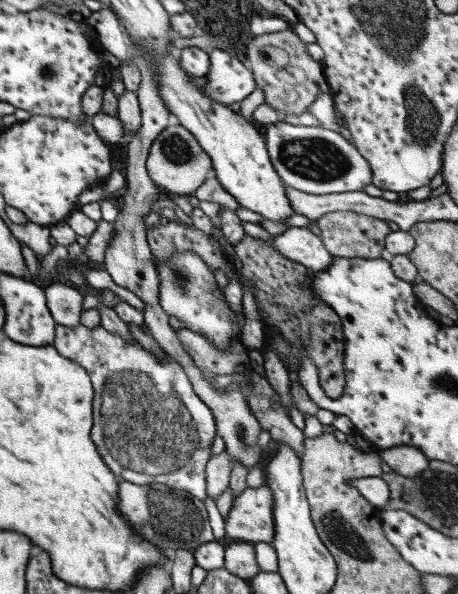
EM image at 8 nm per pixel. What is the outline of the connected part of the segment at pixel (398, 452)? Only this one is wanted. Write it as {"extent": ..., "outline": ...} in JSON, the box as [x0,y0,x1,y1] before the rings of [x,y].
{"extent":[377,447,429,479],"outline":[[[391,447],[377,453],[383,463],[391,467],[391,471],[407,479],[417,479],[425,469],[429,469],[429,461],[415,447]]]}

